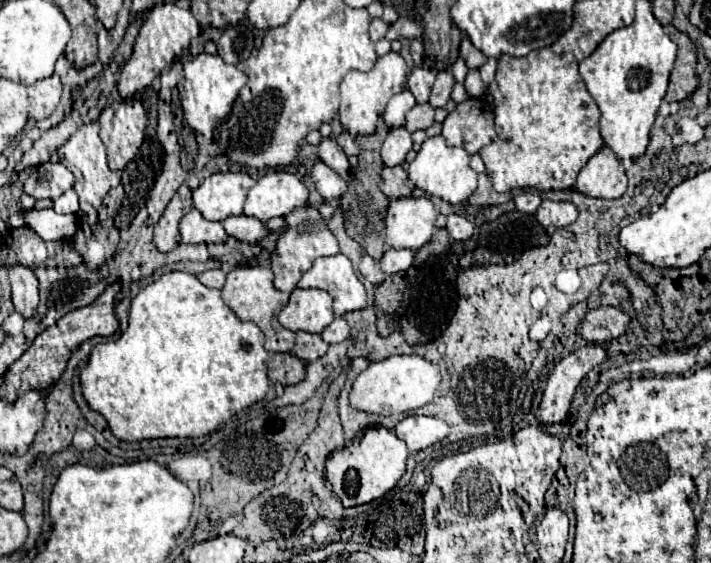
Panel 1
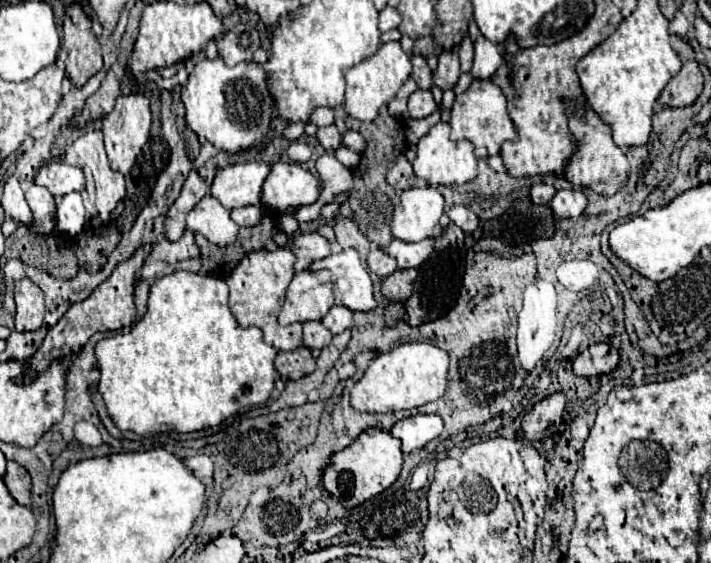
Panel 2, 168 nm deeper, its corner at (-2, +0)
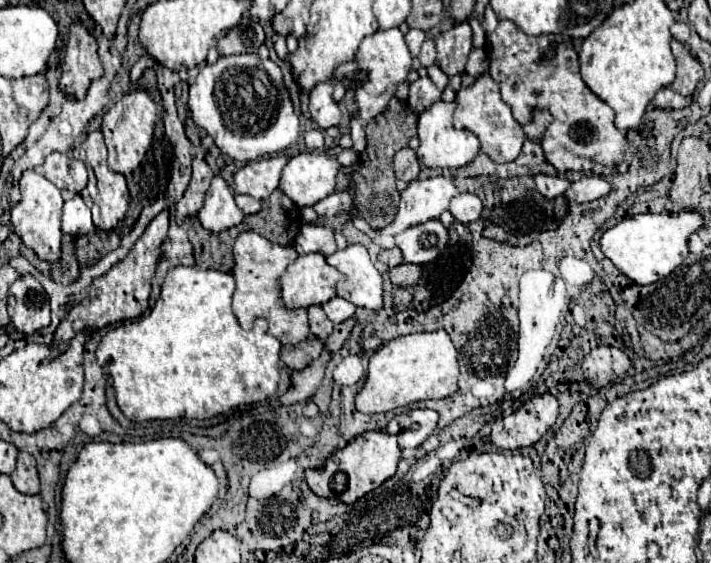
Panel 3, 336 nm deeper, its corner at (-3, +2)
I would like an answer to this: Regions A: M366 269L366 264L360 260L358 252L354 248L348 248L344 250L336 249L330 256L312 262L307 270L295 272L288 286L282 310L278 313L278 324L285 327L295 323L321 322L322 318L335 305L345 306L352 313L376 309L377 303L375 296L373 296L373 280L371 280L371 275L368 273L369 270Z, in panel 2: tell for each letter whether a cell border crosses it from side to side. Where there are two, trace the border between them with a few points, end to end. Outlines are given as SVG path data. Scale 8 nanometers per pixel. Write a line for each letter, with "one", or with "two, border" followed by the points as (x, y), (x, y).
A: two, border (307, 269), (326, 269), (329, 272), (335, 304)

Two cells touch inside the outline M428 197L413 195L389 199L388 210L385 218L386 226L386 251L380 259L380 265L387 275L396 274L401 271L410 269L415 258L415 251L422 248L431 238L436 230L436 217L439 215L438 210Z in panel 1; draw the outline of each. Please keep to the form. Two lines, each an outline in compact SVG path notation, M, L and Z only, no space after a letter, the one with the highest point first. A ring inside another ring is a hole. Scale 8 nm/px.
M413 195L389 199L385 218L386 247L422 248L436 230L438 210L428 197Z
M387 247L384 255L380 259L380 265L387 275L396 274L410 269L415 258L415 251L410 248L391 248Z

